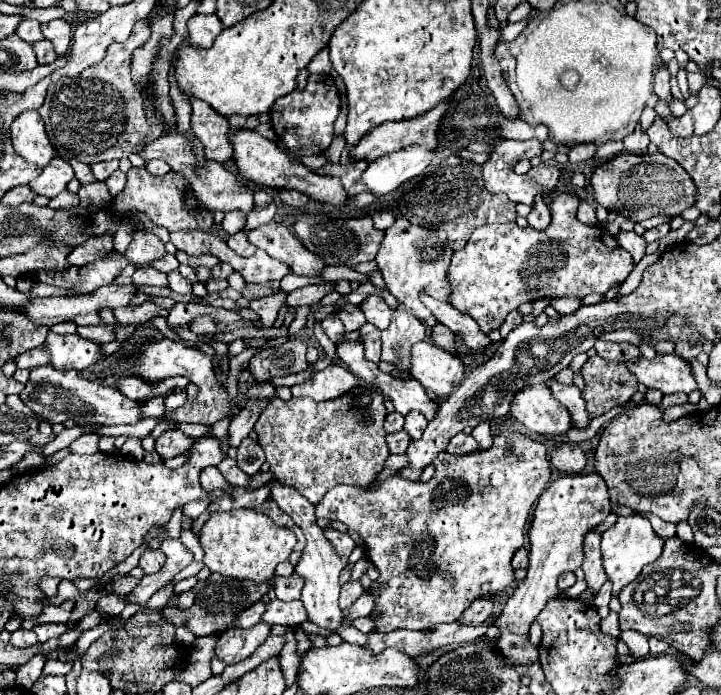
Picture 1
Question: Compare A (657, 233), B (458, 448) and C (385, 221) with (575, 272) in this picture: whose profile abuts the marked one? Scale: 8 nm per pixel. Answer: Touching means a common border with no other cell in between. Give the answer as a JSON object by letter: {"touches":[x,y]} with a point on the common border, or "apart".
{"A":"apart","B":"apart","C":"apart"}

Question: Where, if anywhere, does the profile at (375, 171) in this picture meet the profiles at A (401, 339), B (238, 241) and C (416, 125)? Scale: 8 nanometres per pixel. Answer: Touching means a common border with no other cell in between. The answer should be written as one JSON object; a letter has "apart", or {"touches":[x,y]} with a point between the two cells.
{"A":"apart","B":"apart","C":{"touches":[399,149]}}

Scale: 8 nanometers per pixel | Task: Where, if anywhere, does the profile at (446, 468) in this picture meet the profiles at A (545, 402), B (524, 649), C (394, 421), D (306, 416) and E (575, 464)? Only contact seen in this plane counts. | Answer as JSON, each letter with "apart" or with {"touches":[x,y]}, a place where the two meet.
{"A":{"touches":[531,433]},"B":{"touches":[543,491]},"C":"apart","D":{"touches":[345,484]},"E":{"touches":[550,461]}}

